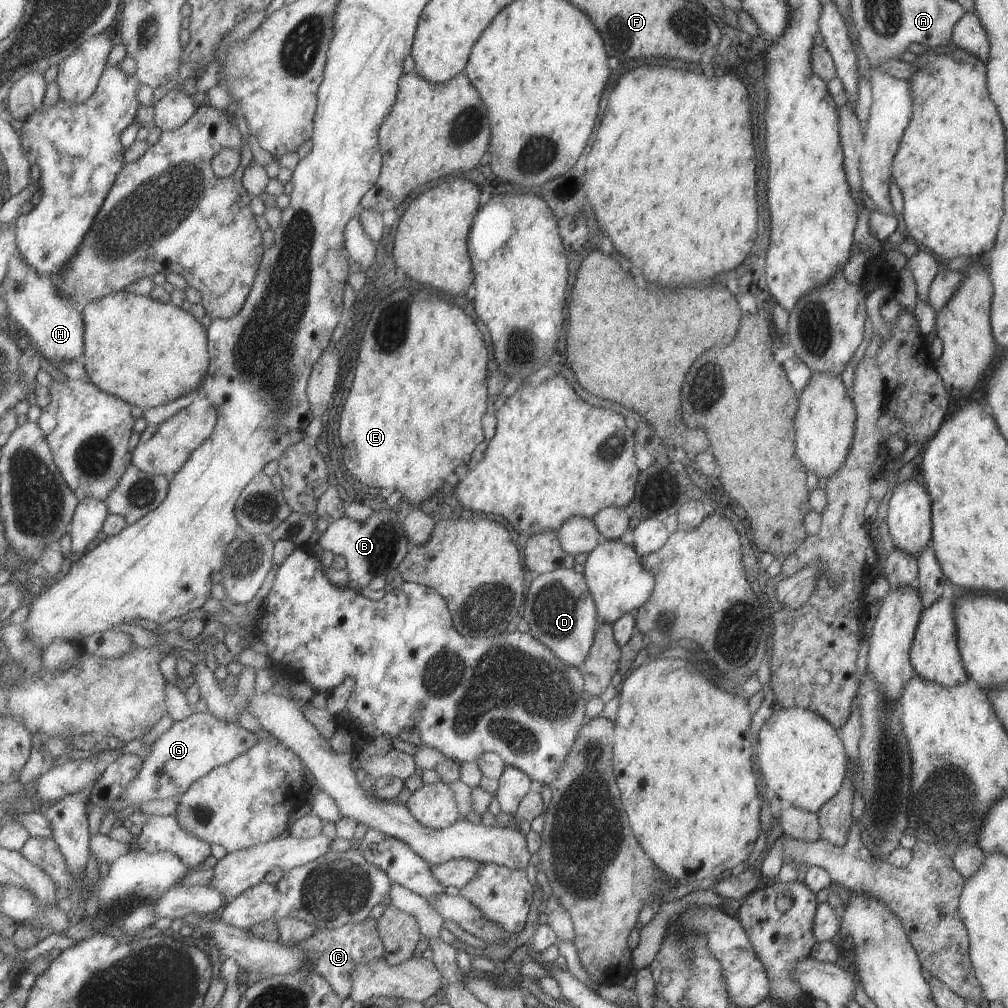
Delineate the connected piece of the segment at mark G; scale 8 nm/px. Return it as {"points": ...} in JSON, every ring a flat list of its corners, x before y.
{"points":[[211,711,195,712,185,720,176,721,165,734,162,734,153,744,145,759,143,770,139,776,125,788,117,808,107,811,107,816,101,824,103,836,109,836,118,825,117,814,127,806,137,806,141,801,164,801,185,794,197,780,207,776,222,764,227,764,245,752,249,752,259,742,255,732,247,730,235,722,225,722,215,718]]}

